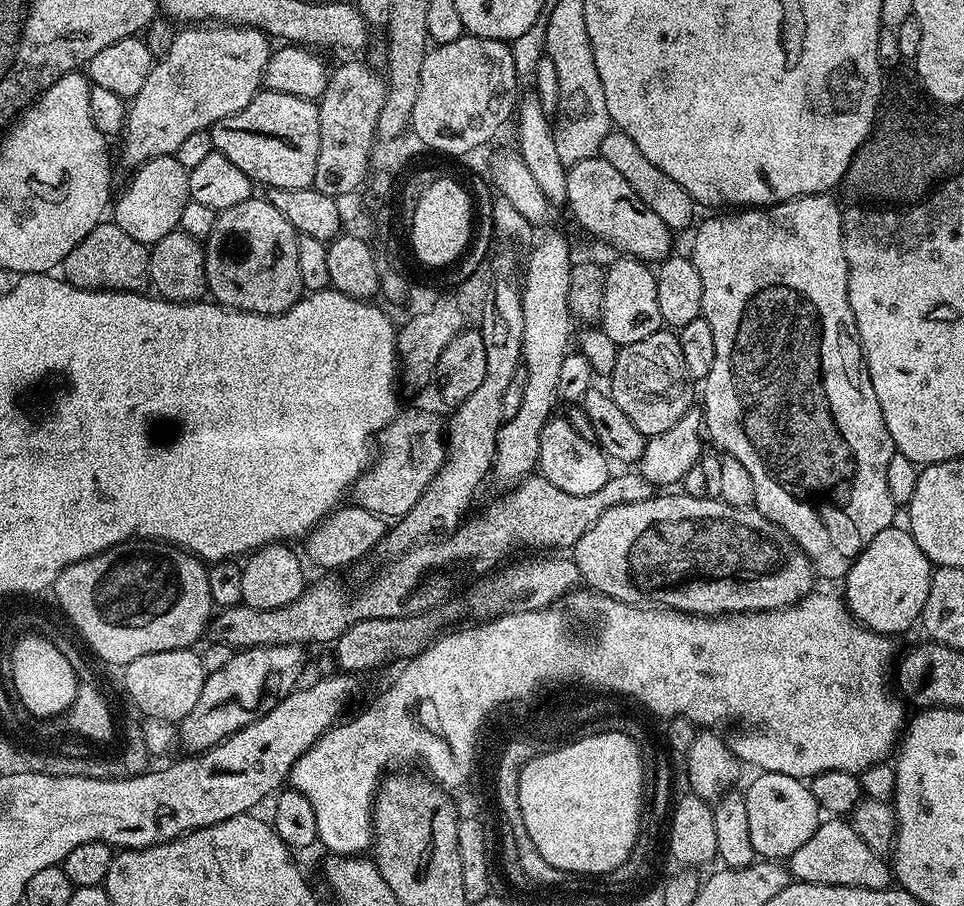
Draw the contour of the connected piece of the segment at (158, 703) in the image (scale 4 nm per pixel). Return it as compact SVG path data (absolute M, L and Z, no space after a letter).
M192 648L178 650L162 650L154 654L142 654L142 658L134 658L134 662L123 665L124 688L136 708L144 716L153 716L163 720L179 722L194 710L198 702L198 694L202 694L206 675L200 652Z

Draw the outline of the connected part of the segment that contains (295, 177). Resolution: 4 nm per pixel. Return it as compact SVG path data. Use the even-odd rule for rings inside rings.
M261 90L242 110L212 124L212 147L257 185L268 184L269 189L307 188L318 166L319 113L313 101Z

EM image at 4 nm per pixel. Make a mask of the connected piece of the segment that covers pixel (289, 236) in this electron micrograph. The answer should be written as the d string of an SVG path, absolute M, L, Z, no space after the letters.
M266 198L238 202L238 206L230 206L217 215L214 230L206 241L204 265L211 299L238 312L282 316L305 295L302 274L298 274L298 234Z

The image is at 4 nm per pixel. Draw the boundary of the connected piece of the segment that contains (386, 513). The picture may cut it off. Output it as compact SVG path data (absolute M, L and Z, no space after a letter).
M412 408L409 412L397 411L396 417L378 433L378 448L380 453L375 453L374 459L364 469L350 489L350 496L353 496L355 507L370 510L376 516L385 518L399 518L405 516L422 498L422 490L434 478L434 474L442 466L444 461L444 449L446 447L446 432L442 427L442 420L439 420L432 412L427 412L424 408Z

